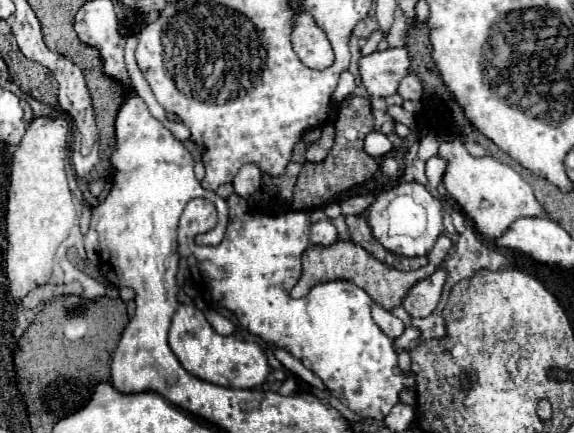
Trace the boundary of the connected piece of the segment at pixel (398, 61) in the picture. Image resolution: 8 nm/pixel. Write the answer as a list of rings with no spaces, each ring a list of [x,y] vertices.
[[[406,47],[374,51],[360,59],[362,83],[370,97],[390,97],[408,75],[410,59]]]

